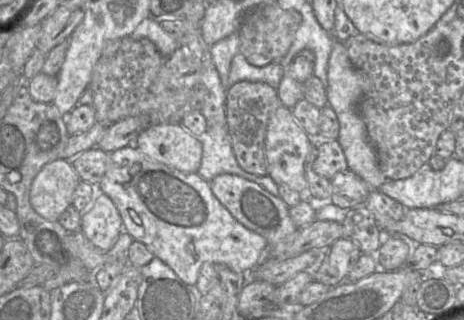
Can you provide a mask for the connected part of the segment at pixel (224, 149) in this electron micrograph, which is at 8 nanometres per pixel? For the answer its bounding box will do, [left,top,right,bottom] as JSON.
[197,122,279,196]

